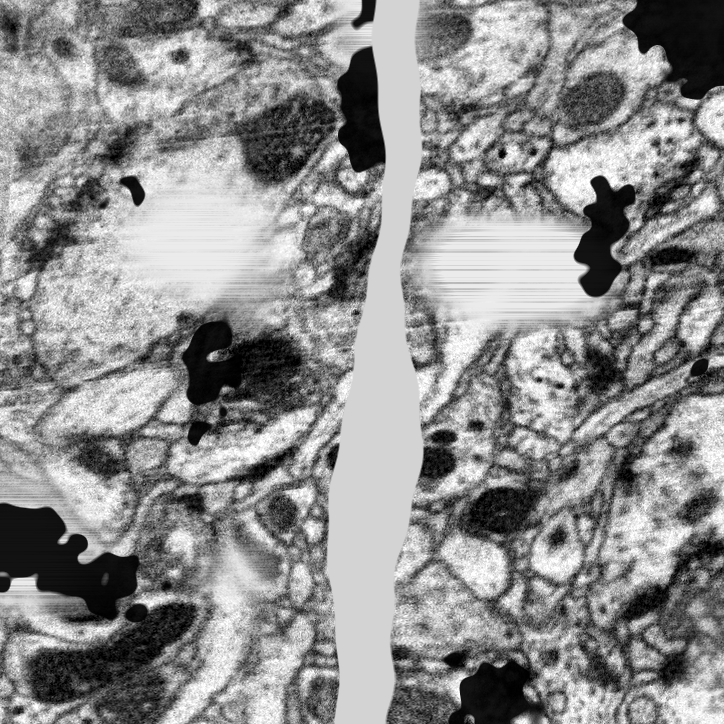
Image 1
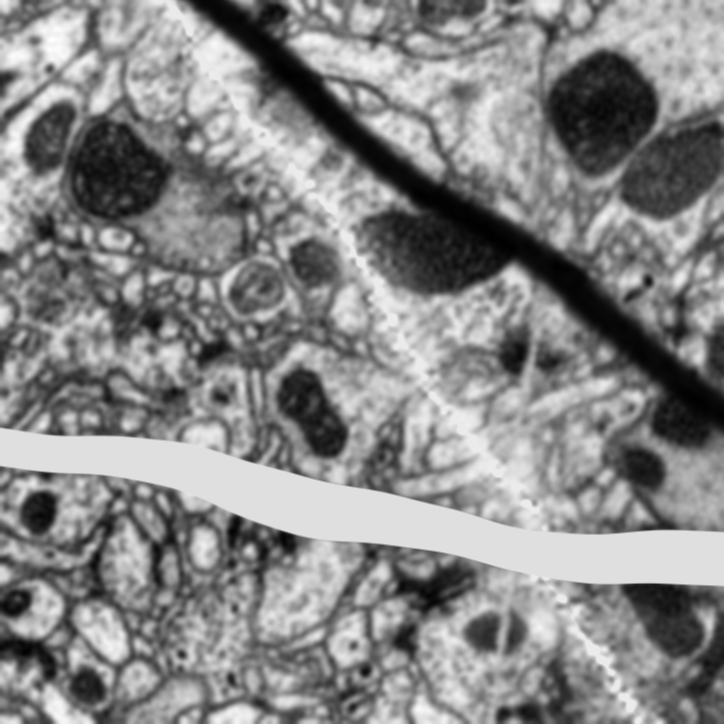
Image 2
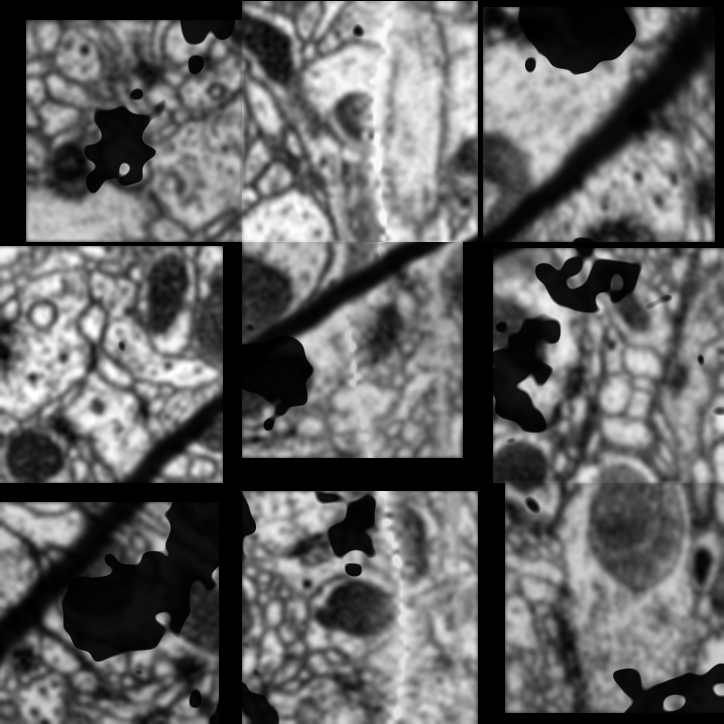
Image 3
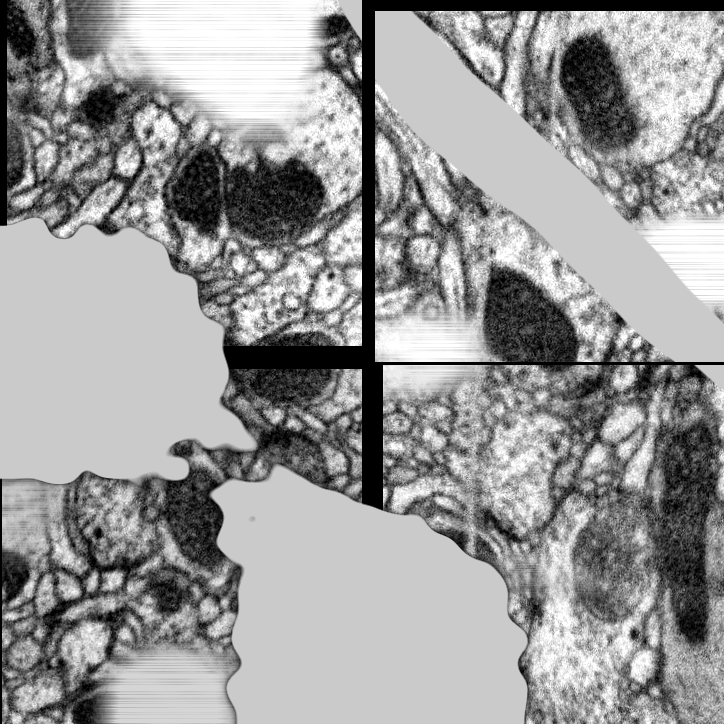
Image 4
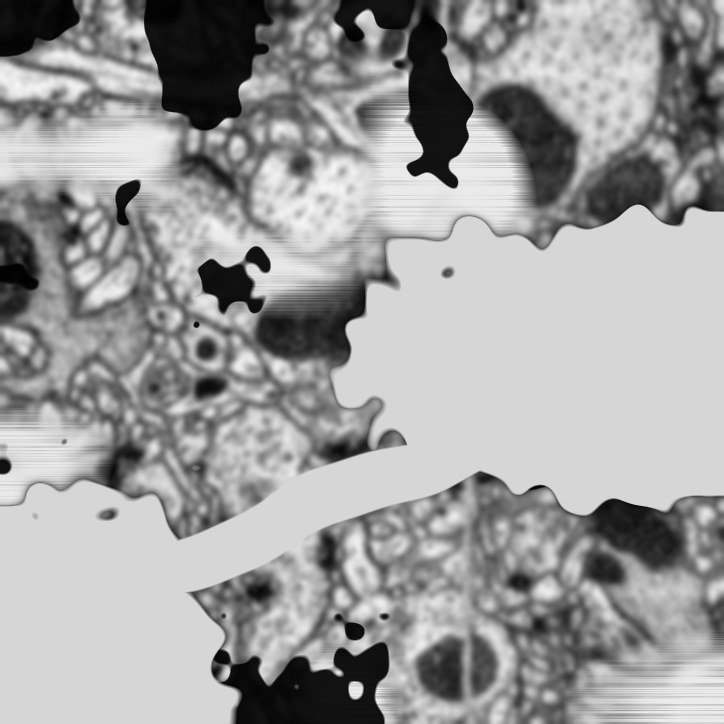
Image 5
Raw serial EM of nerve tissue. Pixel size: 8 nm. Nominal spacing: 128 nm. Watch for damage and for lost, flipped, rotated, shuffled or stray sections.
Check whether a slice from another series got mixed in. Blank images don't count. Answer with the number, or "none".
1

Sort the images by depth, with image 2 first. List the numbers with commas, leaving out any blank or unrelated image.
2, 5, 4, 3

